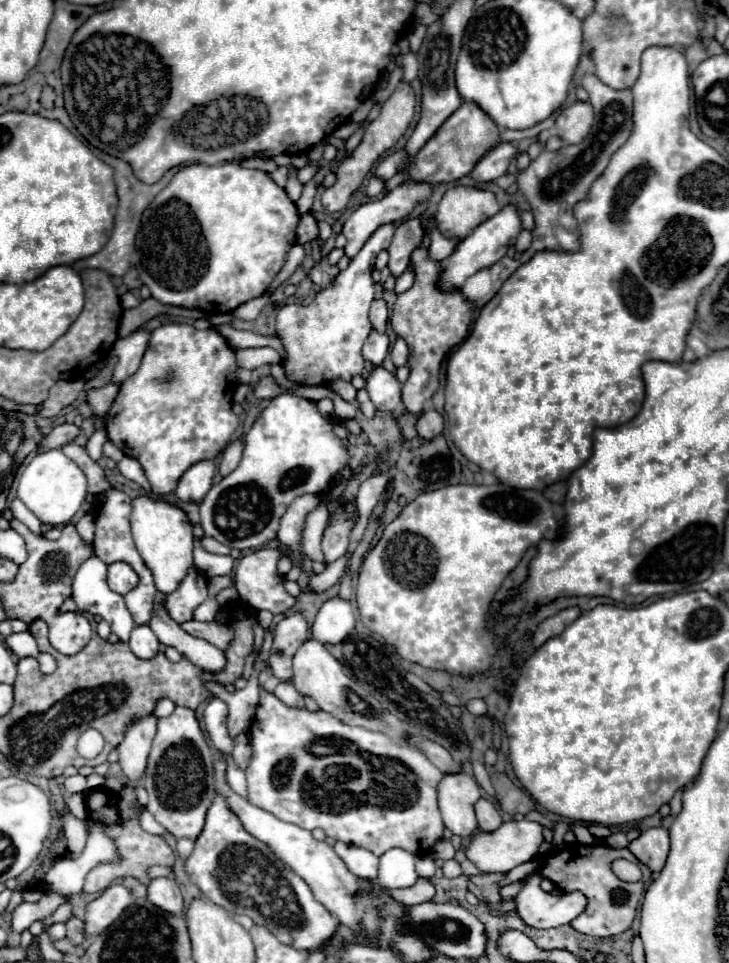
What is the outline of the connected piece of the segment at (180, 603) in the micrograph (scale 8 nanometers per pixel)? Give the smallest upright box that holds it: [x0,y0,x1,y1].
[162,566,208,624]

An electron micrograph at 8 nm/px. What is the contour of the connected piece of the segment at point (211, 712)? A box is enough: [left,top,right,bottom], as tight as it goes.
[204,698,234,754]

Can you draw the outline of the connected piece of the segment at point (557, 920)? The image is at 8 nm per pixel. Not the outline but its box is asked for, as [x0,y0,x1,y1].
[516,871,588,928]

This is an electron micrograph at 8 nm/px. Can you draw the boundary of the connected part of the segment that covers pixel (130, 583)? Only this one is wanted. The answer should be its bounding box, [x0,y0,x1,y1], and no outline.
[108,562,138,594]

